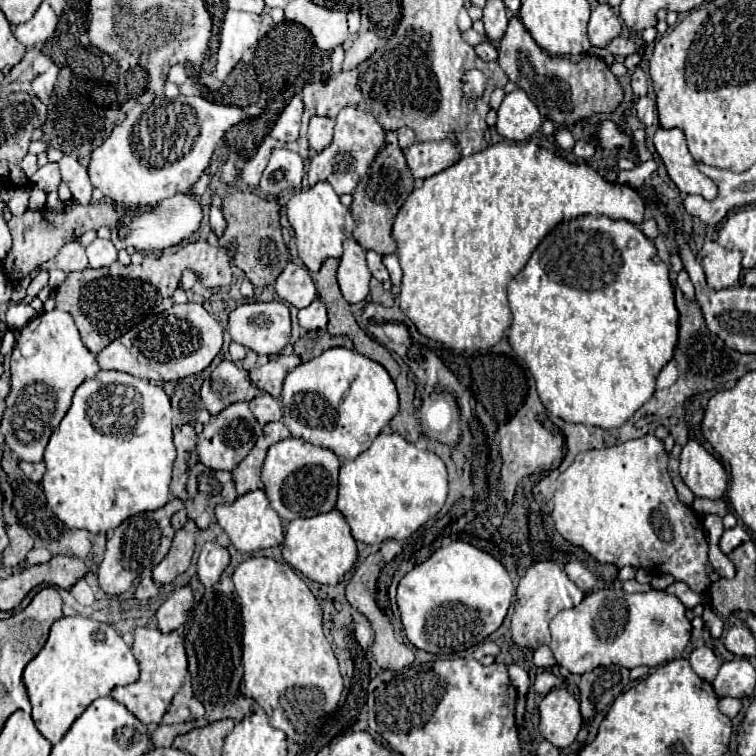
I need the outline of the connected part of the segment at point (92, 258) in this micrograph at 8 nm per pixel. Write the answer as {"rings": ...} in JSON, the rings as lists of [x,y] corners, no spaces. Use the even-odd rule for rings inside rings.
{"rings":[[[97,237],[91,245],[87,245],[87,257],[89,257],[89,267],[93,269],[107,267],[117,261],[117,249],[111,241]]]}

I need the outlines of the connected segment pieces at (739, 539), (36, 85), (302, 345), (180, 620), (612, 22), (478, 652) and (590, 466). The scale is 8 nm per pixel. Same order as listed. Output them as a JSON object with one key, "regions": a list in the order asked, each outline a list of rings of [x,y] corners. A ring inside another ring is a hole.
{"regions":[[[[743,527],[725,529],[725,533],[721,537],[721,549],[723,549],[723,553],[731,553],[737,545],[741,545],[747,539],[751,539],[751,537],[749,537],[749,533]]],[[[51,65],[45,73],[37,75],[37,77],[31,81],[33,95],[37,95],[43,103],[47,103],[49,97],[51,97],[53,85],[55,85],[55,81],[57,81],[57,73],[59,73],[59,67],[57,67],[57,65]]],[[[309,331],[305,337],[301,337],[295,343],[295,353],[303,361],[309,361],[309,359],[321,355],[323,351],[327,351],[331,347],[347,347],[347,349],[353,349],[353,343],[347,337],[333,337],[327,331]]],[[[189,585],[177,589],[157,611],[157,621],[159,621],[159,631],[161,633],[171,633],[177,627],[181,627],[191,611],[193,605],[193,591]]],[[[607,3],[597,5],[597,9],[591,11],[591,21],[589,21],[591,45],[605,45],[619,33],[621,33],[621,21],[617,13]]],[[[485,641],[485,643],[479,643],[479,645],[475,647],[475,653],[473,653],[473,655],[475,655],[476,660],[480,660],[481,657],[486,655],[495,655],[495,657],[497,657],[499,653],[501,653],[501,649],[499,649],[495,643]]],[[[655,435],[625,441],[607,449],[591,449],[579,453],[567,471],[555,481],[553,521],[563,539],[583,547],[601,563],[617,567],[631,565],[649,573],[669,573],[675,581],[689,585],[695,593],[705,593],[711,585],[711,563],[707,559],[707,537],[703,525],[691,507],[683,505],[667,473],[667,453],[663,441]]]]}

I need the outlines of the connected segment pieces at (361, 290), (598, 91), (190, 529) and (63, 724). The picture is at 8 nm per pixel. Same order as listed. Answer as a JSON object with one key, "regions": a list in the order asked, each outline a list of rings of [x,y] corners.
{"regions":[[[[347,237],[343,247],[345,247],[345,253],[339,259],[337,281],[339,281],[343,297],[349,303],[359,303],[369,293],[371,273],[367,269],[367,261],[365,261],[367,251],[353,237]]],[[[511,17],[507,30],[500,40],[497,63],[507,73],[509,81],[517,83],[537,105],[539,113],[551,119],[557,127],[567,127],[593,113],[611,113],[623,99],[617,77],[599,57],[585,55],[579,63],[567,57],[555,57],[545,53],[519,17]]],[[[189,519],[175,533],[175,539],[173,539],[173,545],[171,545],[169,553],[153,569],[153,581],[155,583],[159,583],[159,585],[171,583],[177,575],[181,575],[183,571],[187,571],[187,567],[191,565],[193,551],[195,551],[195,533],[197,533],[197,525],[195,525],[193,519]]],[[[61,617],[51,625],[43,649],[27,663],[23,683],[33,705],[33,721],[39,733],[53,745],[61,741],[73,721],[97,697],[105,697],[113,687],[129,685],[139,679],[139,665],[131,651],[133,633],[132,636],[130,632],[119,634],[111,625],[89,617]]]]}

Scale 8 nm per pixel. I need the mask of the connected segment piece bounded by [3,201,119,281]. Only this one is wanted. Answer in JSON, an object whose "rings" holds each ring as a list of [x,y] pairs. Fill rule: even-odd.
{"rings":[[[71,201],[71,203],[65,203],[61,213],[55,213],[55,219],[45,217],[43,211],[41,213],[25,211],[21,217],[11,217],[11,221],[9,221],[9,229],[13,235],[13,247],[3,261],[3,269],[11,281],[21,281],[31,271],[35,271],[39,267],[39,263],[53,259],[65,243],[77,241],[87,229],[99,229],[103,225],[113,229],[117,225],[117,221],[119,221],[119,211],[113,203],[79,205],[77,201]]]}

